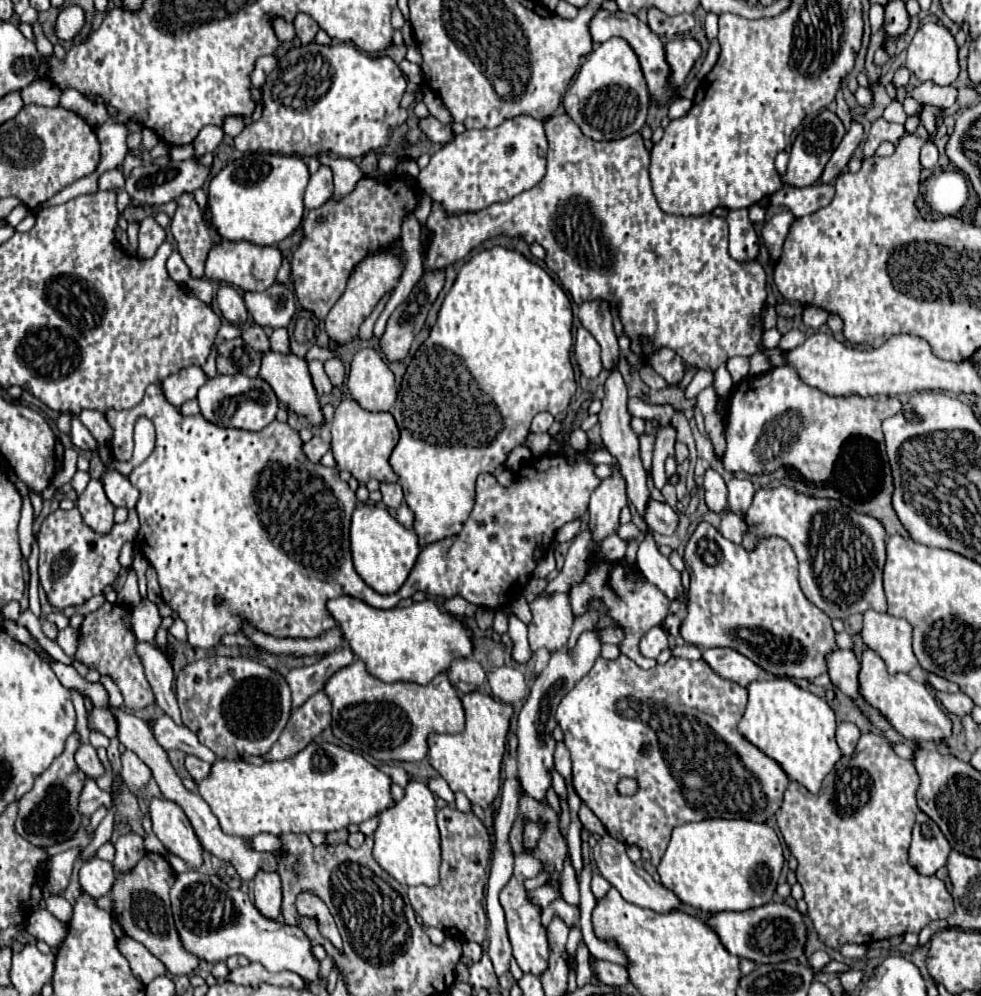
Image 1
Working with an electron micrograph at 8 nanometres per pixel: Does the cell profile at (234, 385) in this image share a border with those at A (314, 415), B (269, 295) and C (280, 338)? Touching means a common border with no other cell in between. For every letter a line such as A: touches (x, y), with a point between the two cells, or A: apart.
A: touches (270, 387)
B: apart
C: apart

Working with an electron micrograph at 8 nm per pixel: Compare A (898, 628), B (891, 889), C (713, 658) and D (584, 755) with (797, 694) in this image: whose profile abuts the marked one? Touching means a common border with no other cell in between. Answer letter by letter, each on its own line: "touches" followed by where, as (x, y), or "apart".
A: apart
B: touches (821, 783)
C: touches (753, 681)
D: touches (756, 745)

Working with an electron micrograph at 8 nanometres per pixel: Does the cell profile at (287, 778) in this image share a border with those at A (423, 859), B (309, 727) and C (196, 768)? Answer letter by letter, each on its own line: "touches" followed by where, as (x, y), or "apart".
A: touches (386, 807)
B: touches (293, 755)
C: touches (207, 775)

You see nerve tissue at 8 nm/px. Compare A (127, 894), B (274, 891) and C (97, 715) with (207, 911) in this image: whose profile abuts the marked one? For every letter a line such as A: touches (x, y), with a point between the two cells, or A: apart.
A: touches (174, 923)
B: touches (262, 914)
C: apart

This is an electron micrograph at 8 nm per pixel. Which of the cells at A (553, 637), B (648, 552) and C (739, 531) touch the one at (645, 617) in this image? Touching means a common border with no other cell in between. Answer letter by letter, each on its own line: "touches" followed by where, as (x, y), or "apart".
A: touches (570, 603)
B: touches (653, 585)
C: apart

